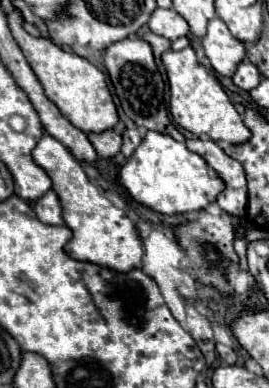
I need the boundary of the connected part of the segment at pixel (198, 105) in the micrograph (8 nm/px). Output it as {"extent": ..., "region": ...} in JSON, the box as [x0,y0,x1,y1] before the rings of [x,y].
{"extent":[163,47,251,143],"region":[[[185,47],[181,51],[165,51],[163,53],[163,65],[167,69],[169,77],[169,87],[171,87],[171,101],[169,101],[169,111],[175,119],[175,123],[193,135],[201,137],[205,133],[213,141],[227,141],[227,143],[245,143],[251,133],[245,127],[241,115],[229,101],[227,93],[223,91],[221,83],[217,81],[215,75],[211,75],[199,61],[193,51],[193,47]]]}

